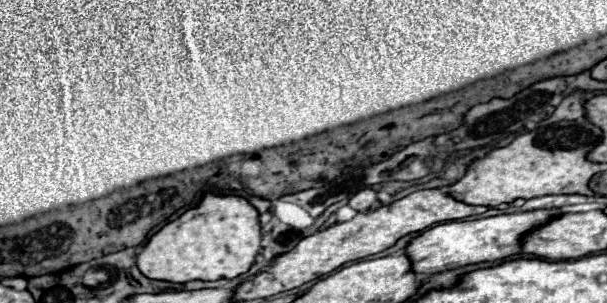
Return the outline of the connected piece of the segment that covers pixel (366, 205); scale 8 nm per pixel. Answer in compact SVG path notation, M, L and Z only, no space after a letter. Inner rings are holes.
M363 188L349 200L349 206L355 208L357 212L365 212L365 210L371 210L375 202L377 202L377 192L371 188Z

